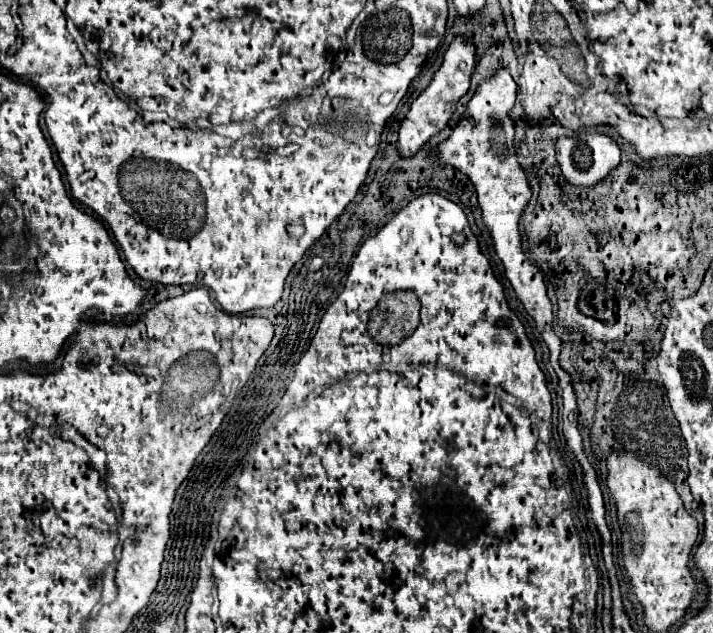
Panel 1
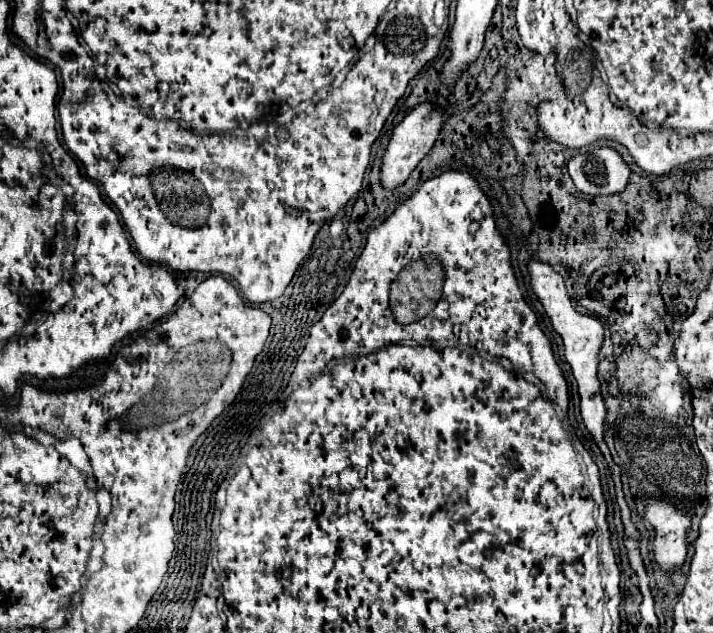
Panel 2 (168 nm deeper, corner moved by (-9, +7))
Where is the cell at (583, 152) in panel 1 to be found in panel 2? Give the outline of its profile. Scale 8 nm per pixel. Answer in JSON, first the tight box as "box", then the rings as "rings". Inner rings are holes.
{"box":[567,147,629,195],"rings":[[[597,147],[593,155],[575,155],[567,163],[575,187],[585,195],[621,193],[629,179],[629,165],[611,147]]]}

